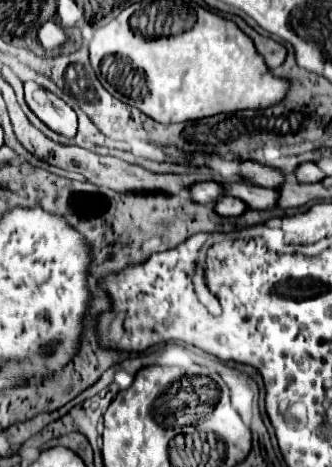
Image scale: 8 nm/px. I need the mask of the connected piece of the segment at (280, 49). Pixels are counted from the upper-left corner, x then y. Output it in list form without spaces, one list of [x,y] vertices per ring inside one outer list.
[[[235,19],[235,23],[255,41],[255,47],[257,47],[257,51],[263,55],[263,59],[265,59],[265,63],[267,63],[267,67],[271,69],[271,71],[275,71],[277,69],[277,63],[279,63],[279,67],[283,65],[283,61],[285,61],[285,57],[287,57],[287,49],[281,45],[281,43],[277,43],[277,41],[273,41],[271,37],[263,37],[263,35],[259,35],[253,27],[249,27],[243,19]]]

